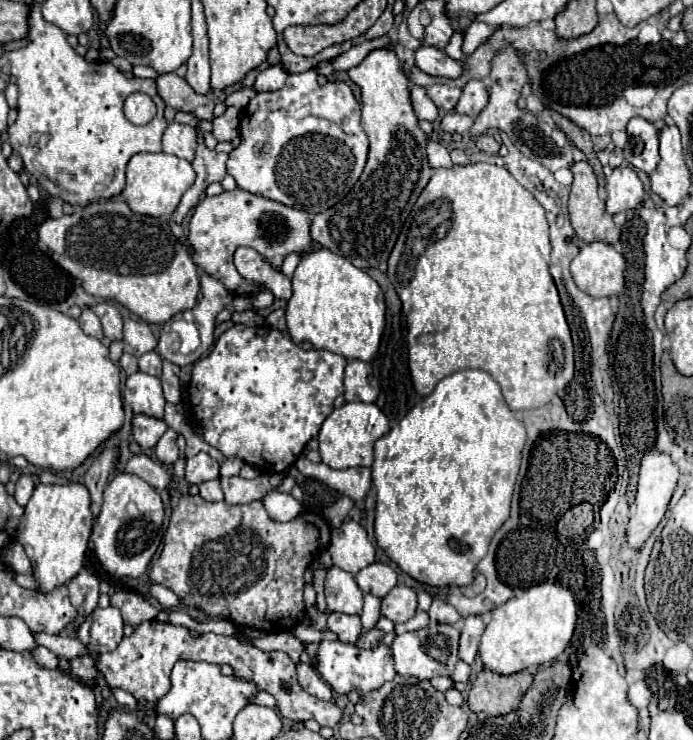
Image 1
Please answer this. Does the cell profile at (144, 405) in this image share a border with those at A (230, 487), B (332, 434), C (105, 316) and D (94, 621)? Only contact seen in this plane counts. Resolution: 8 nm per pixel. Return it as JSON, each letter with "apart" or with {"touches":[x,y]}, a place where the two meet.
{"A":"apart","B":"apart","C":"apart","D":"apart"}

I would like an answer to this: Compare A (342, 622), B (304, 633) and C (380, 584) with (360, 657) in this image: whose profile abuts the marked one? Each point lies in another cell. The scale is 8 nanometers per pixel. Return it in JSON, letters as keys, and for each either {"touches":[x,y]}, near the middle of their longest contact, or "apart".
{"A":{"touches":[347,642]},"B":{"touches":[327,640]},"C":"apart"}

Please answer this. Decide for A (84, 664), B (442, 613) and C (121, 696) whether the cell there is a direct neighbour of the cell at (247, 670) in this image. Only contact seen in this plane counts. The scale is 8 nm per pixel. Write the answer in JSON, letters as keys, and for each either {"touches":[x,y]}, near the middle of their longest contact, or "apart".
{"A":{"touches":[87,656]},"B":"apart","C":{"touches":[126,691]}}

